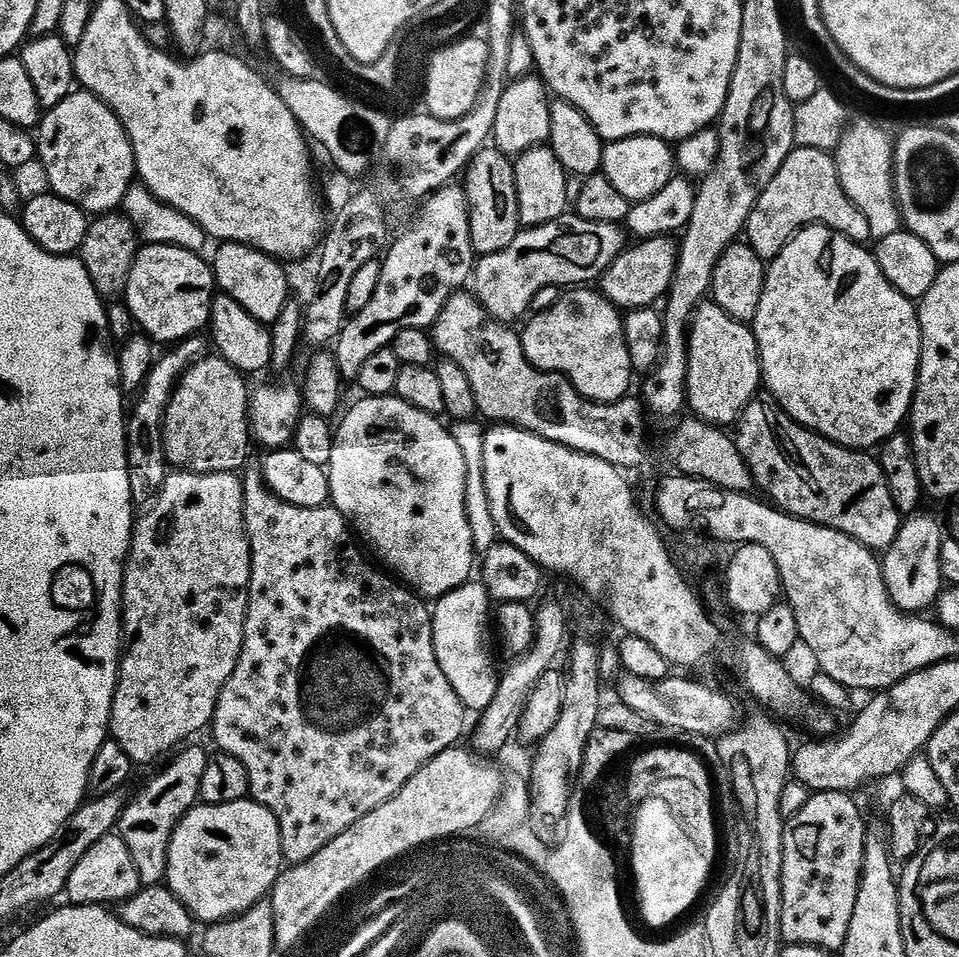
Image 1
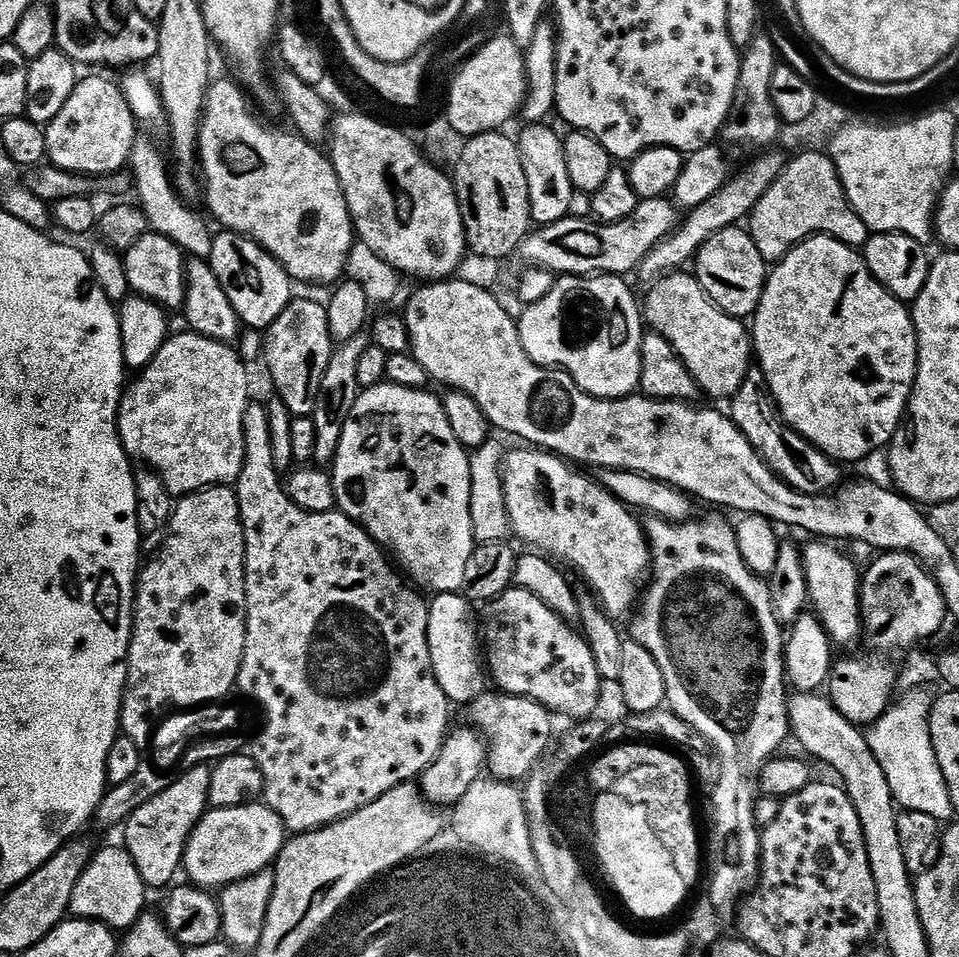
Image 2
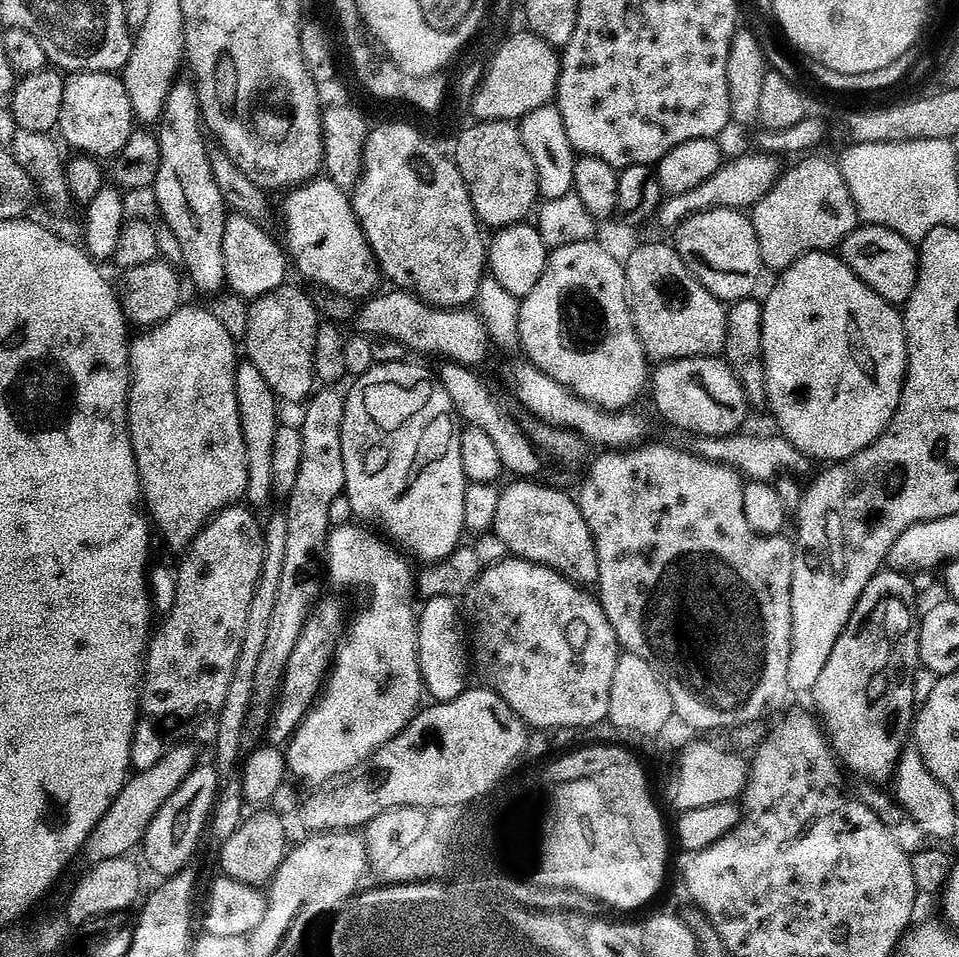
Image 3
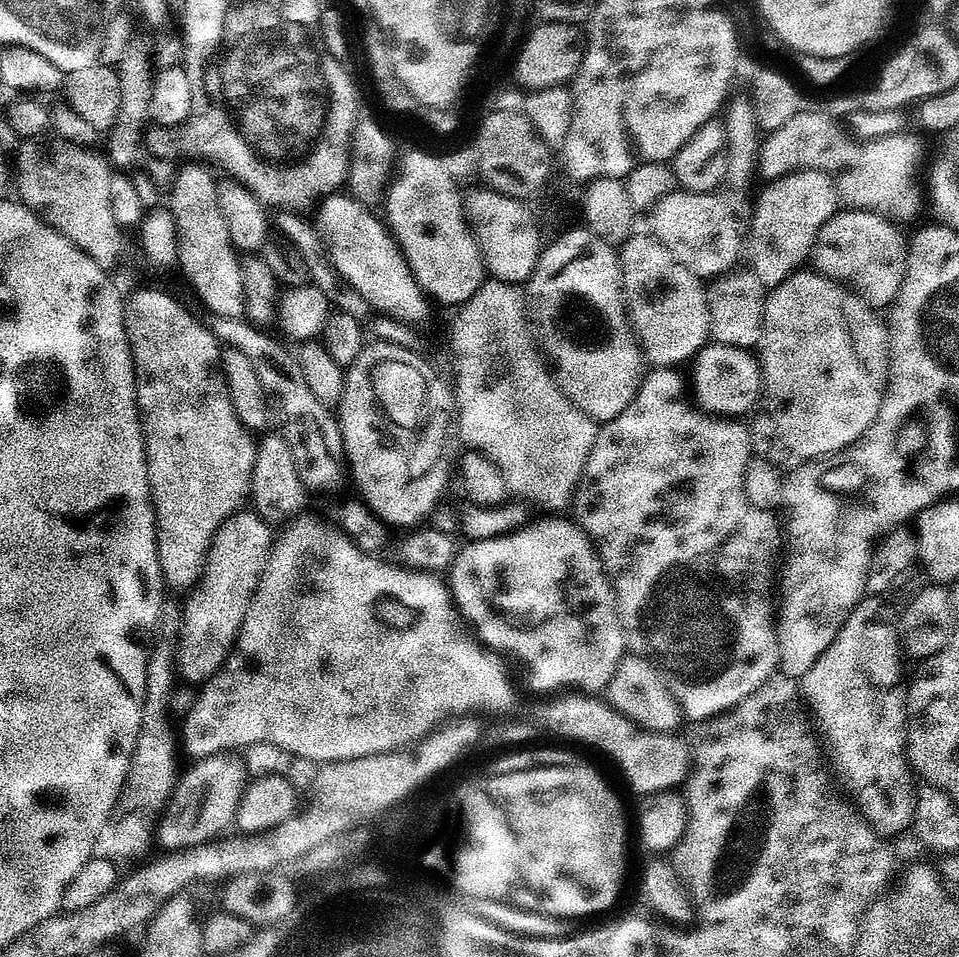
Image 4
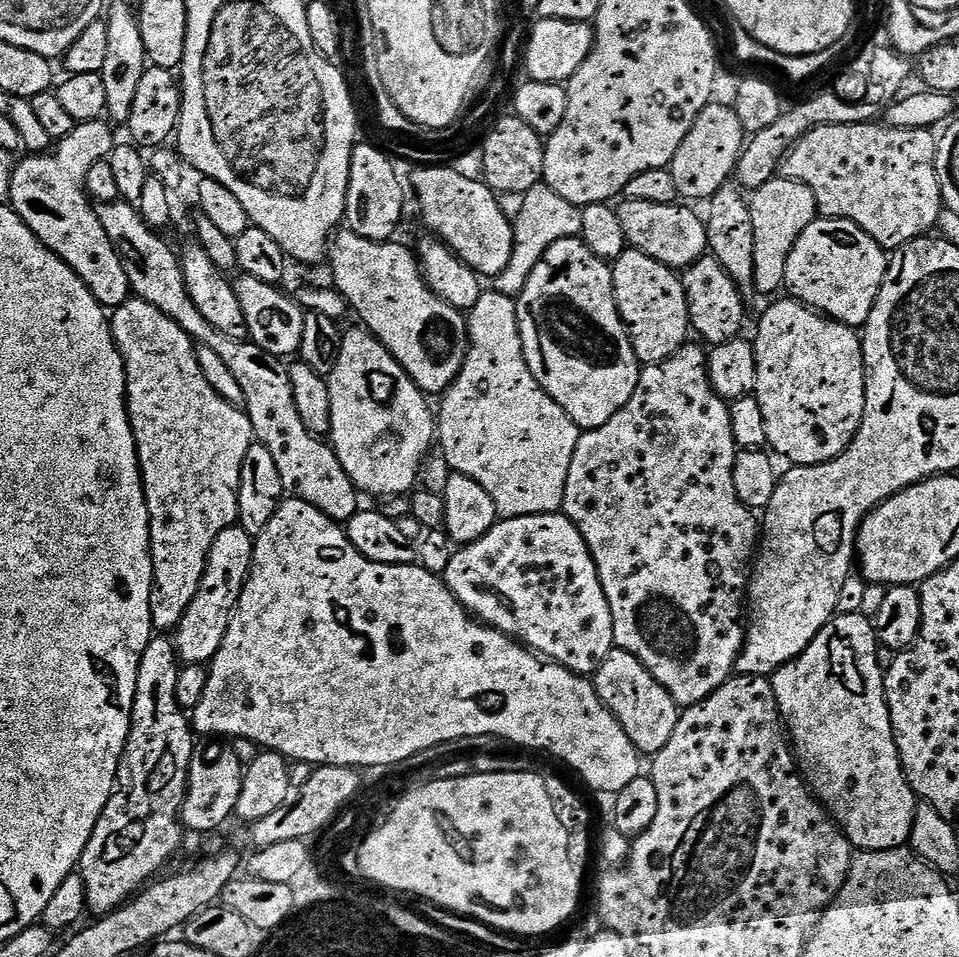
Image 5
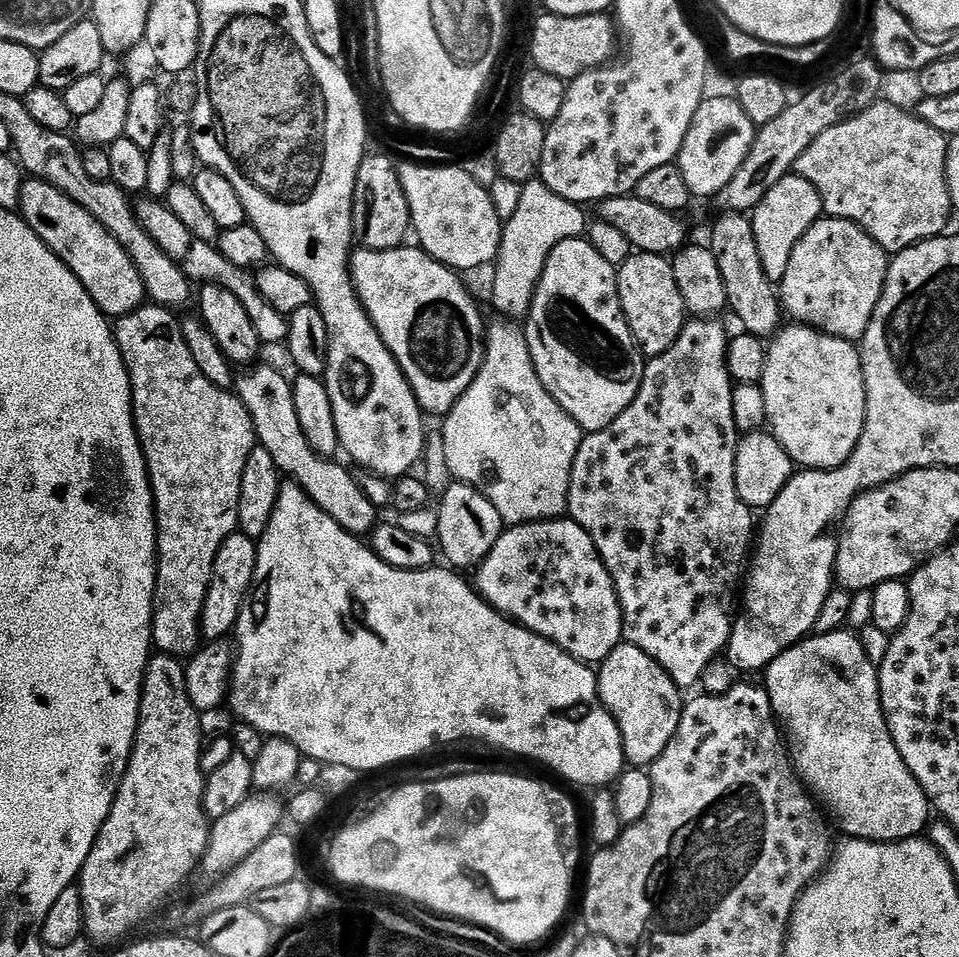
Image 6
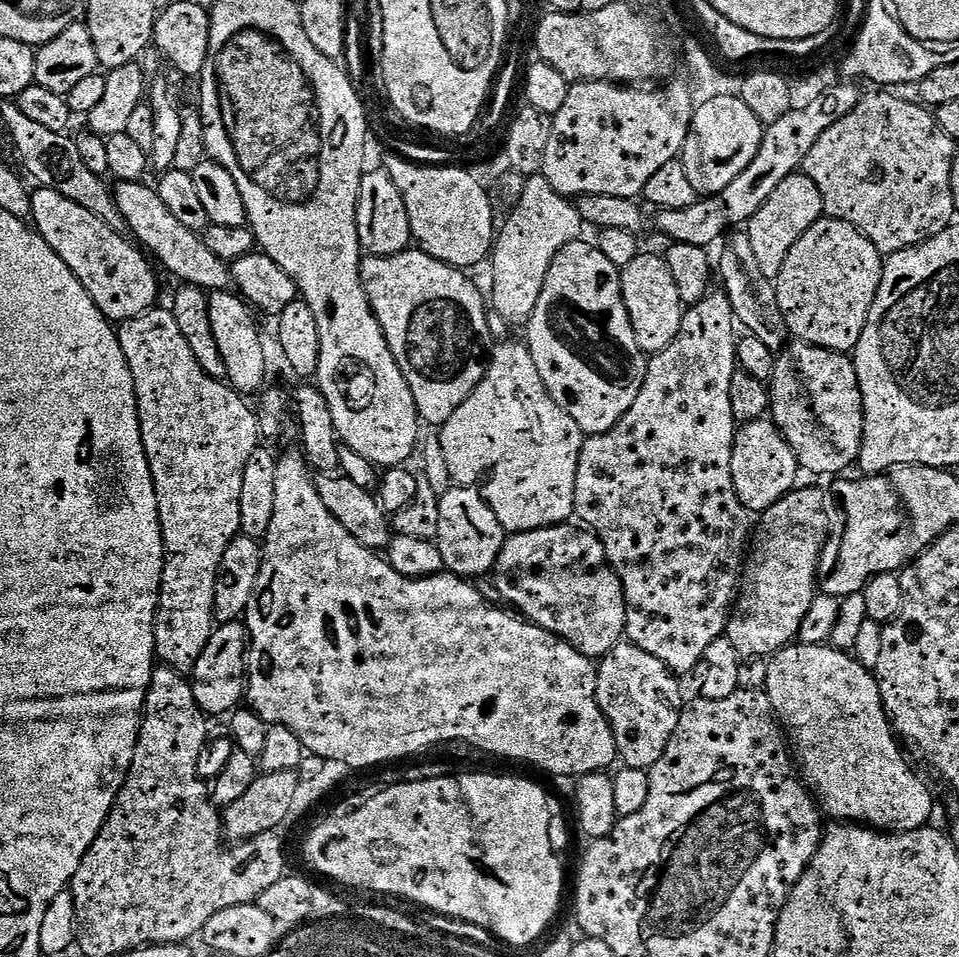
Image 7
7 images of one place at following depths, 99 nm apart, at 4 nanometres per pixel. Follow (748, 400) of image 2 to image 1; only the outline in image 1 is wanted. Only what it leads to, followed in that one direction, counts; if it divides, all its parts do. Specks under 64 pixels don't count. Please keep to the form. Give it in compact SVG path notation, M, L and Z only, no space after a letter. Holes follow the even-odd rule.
M757 398L748 403L739 418L739 428L740 433L735 433L734 439L752 471L753 481L758 488L764 490L763 495L781 512L853 536L858 543L866 545L877 554L887 552L896 543L902 514L896 508L883 463L877 457L875 460L867 451L843 448L833 440L825 440L816 432L809 432L796 420L791 420L779 404L768 398Z

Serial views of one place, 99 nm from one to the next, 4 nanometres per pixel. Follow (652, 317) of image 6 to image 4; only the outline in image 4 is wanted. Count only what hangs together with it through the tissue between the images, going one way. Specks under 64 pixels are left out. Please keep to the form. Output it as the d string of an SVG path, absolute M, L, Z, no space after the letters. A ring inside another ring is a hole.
M636 234L629 238L619 249L619 252L620 268L624 271L624 296L628 299L626 320L638 341L643 359L647 363L649 360L652 363L651 367L656 370L661 368L675 369L680 366L676 364L684 364L687 360L689 363L710 340L705 289L701 287L695 276L680 274L677 280L670 276L668 270L672 264L669 257L656 249L655 241L642 234Z

